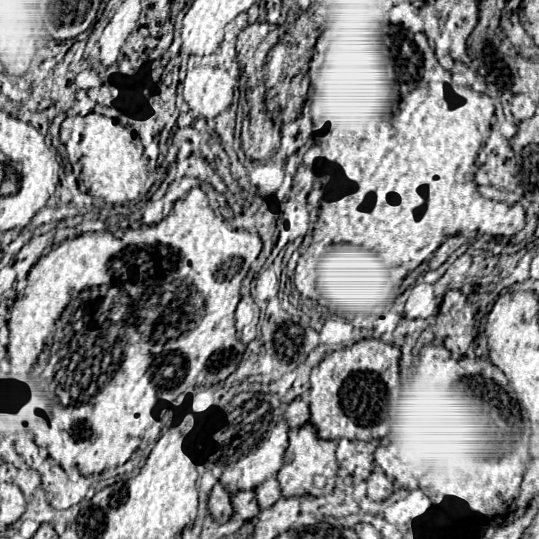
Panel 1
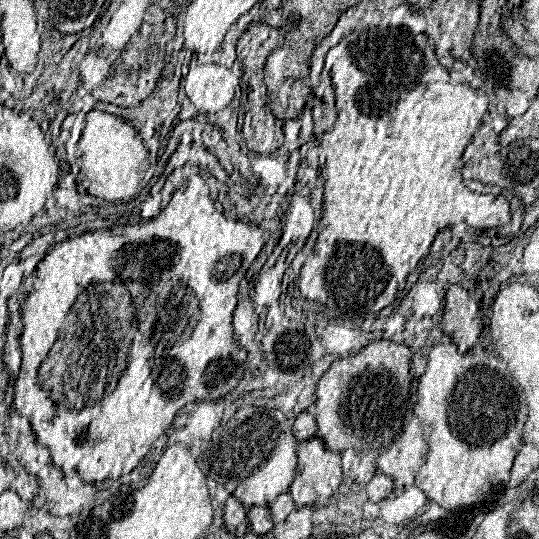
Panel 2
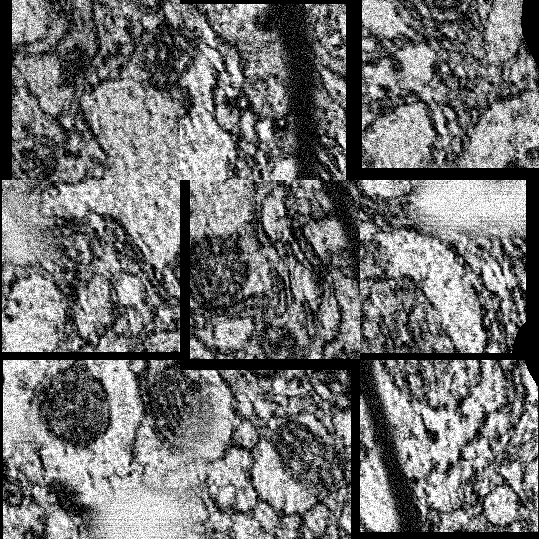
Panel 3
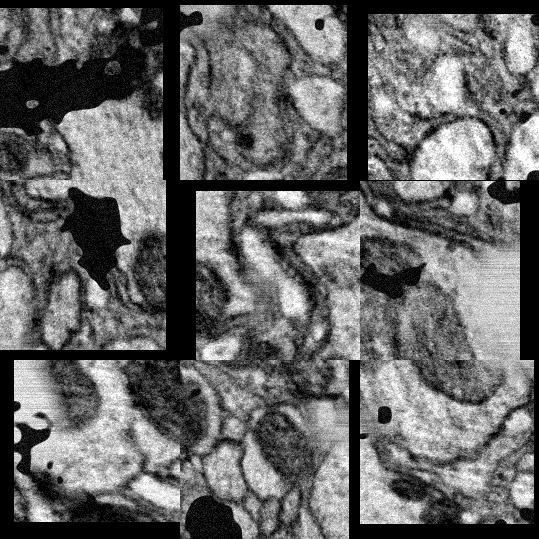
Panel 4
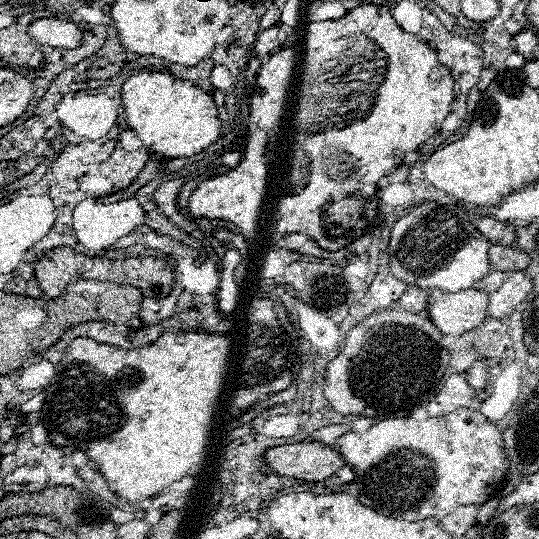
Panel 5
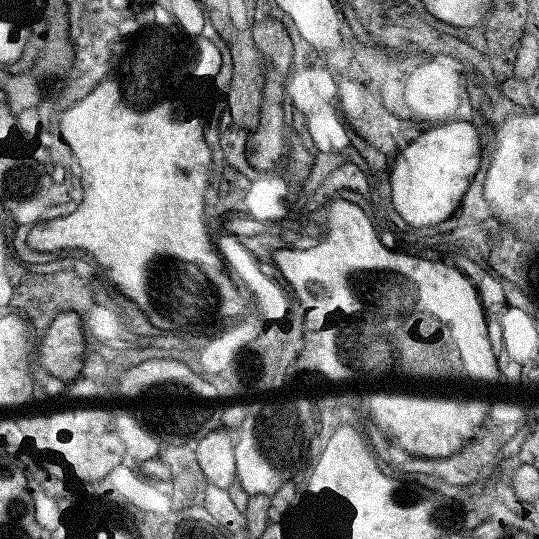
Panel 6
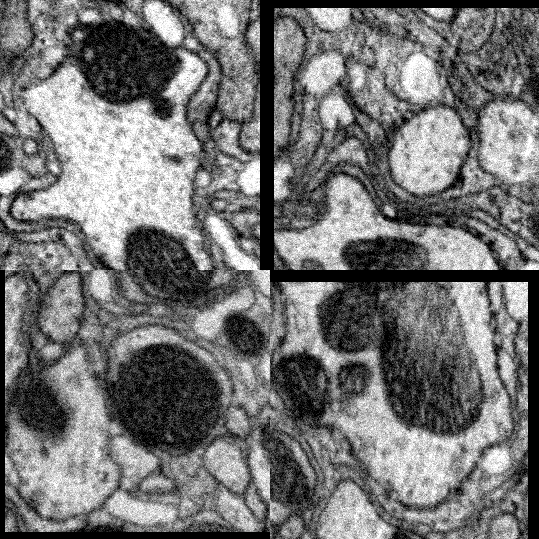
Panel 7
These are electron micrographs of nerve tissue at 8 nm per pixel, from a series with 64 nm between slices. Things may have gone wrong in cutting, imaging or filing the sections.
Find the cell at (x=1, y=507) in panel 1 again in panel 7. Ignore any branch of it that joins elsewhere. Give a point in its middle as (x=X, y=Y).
(x=503, y=529)

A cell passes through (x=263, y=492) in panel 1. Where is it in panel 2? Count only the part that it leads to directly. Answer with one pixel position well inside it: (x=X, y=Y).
(x=283, y=506)

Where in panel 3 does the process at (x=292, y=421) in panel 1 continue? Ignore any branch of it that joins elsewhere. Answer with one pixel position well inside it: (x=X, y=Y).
(x=245, y=435)

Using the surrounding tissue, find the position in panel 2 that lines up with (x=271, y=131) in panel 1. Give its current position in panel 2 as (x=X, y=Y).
(x=273, y=128)

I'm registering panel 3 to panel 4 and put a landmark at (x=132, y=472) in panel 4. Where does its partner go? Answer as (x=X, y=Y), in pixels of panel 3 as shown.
(x=133, y=483)

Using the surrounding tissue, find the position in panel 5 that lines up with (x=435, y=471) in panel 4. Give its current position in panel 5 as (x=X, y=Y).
(x=465, y=89)

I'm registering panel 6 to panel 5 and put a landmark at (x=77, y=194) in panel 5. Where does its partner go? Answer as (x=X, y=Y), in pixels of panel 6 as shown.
(x=344, y=79)

